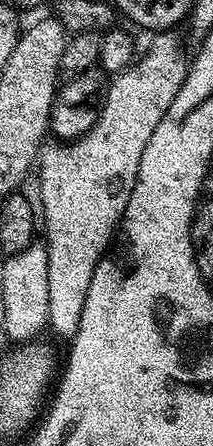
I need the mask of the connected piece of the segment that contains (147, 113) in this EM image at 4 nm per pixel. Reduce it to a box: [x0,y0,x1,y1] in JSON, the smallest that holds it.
[37,32,188,340]

